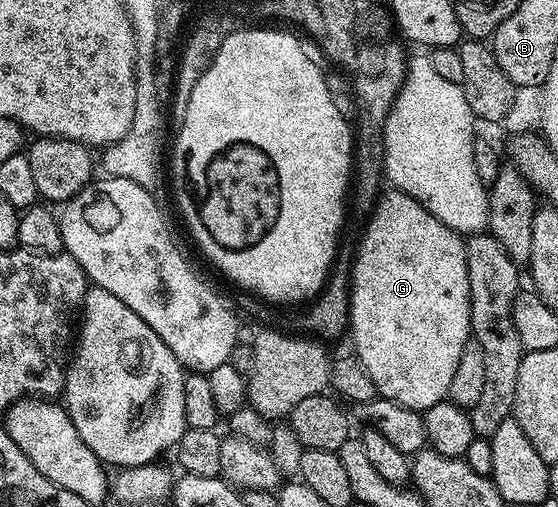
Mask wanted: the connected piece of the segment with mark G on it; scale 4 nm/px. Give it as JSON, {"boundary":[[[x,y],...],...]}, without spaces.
{"boundary":[[[401,190],[389,191],[381,193],[376,209],[367,219],[368,227],[350,265],[350,339],[356,345],[355,357],[370,372],[370,380],[374,380],[377,395],[423,412],[447,399],[458,356],[462,356],[462,348],[472,333],[467,250],[465,239],[426,212],[422,204]]]}

